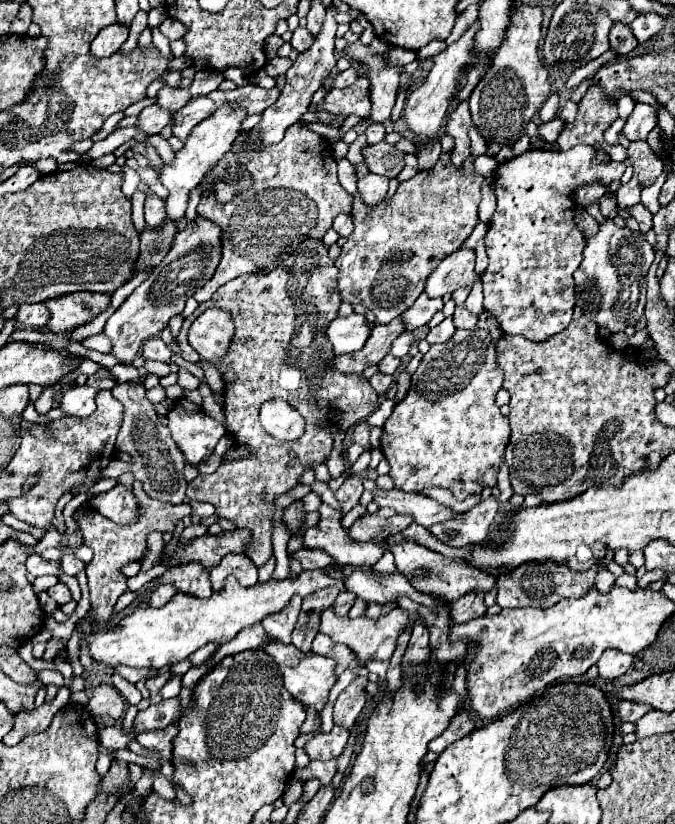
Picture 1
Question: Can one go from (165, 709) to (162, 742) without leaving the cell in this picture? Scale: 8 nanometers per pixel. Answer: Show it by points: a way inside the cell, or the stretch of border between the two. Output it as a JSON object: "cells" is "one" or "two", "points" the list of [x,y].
{"cells":"two","points":[[139,733],[147,732],[148,730],[161,730],[167,728],[170,724],[175,723]]}

